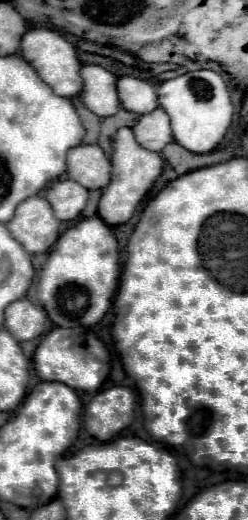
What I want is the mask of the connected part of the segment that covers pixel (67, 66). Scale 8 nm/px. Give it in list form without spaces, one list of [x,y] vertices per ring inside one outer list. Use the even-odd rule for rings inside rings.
[[[35,27],[29,29],[23,39],[21,39],[21,55],[27,63],[31,63],[31,67],[37,71],[37,75],[61,97],[75,97],[81,93],[83,89],[83,81],[79,75],[81,63],[77,59],[77,51],[75,47],[57,31],[47,29],[47,27]]]

